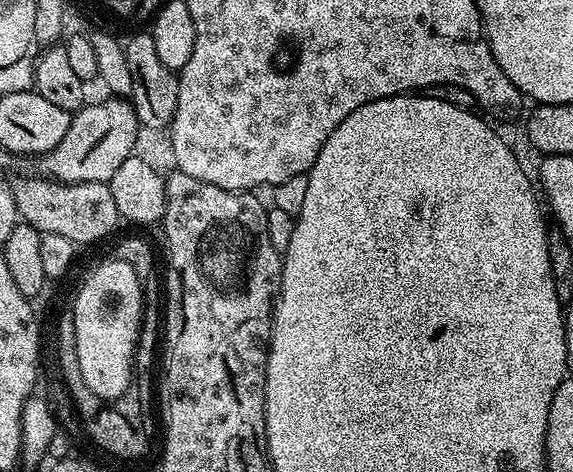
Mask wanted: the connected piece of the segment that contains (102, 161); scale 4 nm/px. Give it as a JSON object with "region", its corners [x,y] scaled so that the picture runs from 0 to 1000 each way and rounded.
{"region":[[[187,206],[176,218],[155,216],[127,242],[115,290],[68,339],[79,373],[99,388],[187,388],[206,350],[229,333],[237,314],[237,284],[248,278],[237,233],[216,206]]]}

